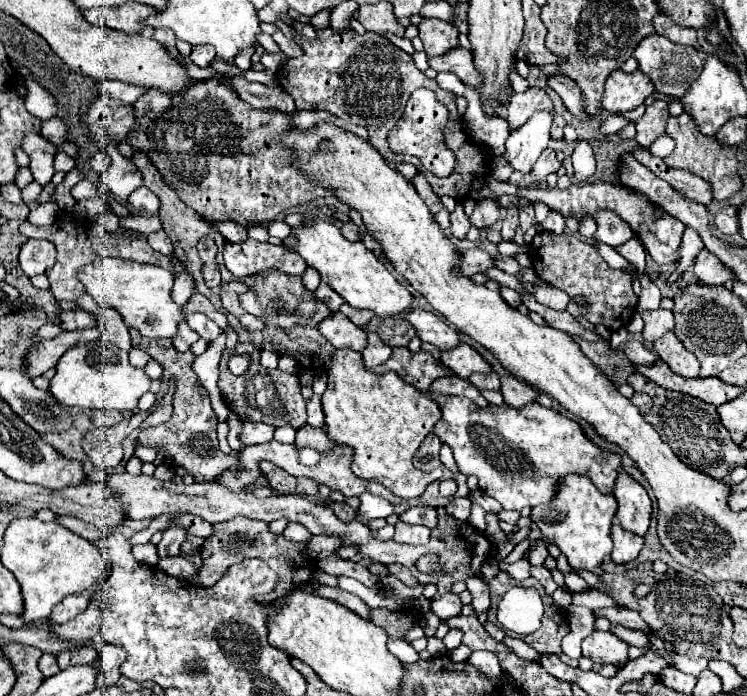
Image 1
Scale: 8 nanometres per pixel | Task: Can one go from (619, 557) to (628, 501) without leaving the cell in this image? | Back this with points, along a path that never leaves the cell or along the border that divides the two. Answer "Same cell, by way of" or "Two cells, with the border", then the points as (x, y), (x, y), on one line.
Two cells, with the border (615, 518), (625, 530), (644, 537)

